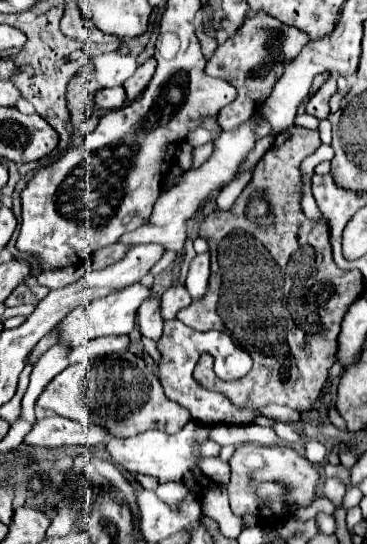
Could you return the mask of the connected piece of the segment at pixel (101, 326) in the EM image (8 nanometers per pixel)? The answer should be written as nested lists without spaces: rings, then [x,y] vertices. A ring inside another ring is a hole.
[[[134,283],[134,285],[128,285],[126,289],[110,295],[110,297],[102,297],[98,301],[92,301],[88,305],[82,305],[74,311],[70,311],[62,321],[60,325],[56,327],[58,329],[58,343],[60,345],[66,345],[70,349],[76,349],[76,347],[82,347],[86,345],[88,341],[96,339],[96,337],[104,337],[104,335],[128,335],[134,325],[136,325],[136,311],[140,307],[140,303],[150,297],[150,289],[140,285],[140,283]]]

